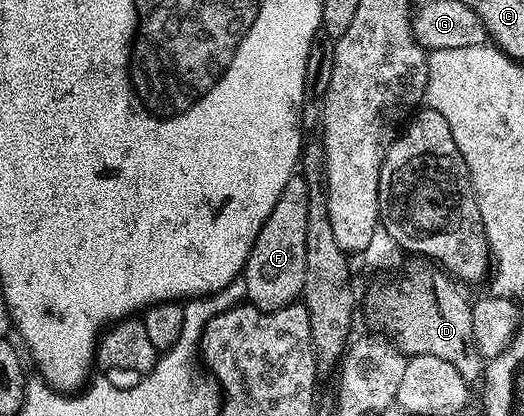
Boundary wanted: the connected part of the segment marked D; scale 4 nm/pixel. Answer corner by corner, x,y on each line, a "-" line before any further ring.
418,262
398,286
384,288
374,296
374,316
383,328
379,329
407,357
432,354
444,358
444,362
452,362
460,378
467,382
481,381
484,361
472,338
472,310
465,294
458,290
459,285
445,271

